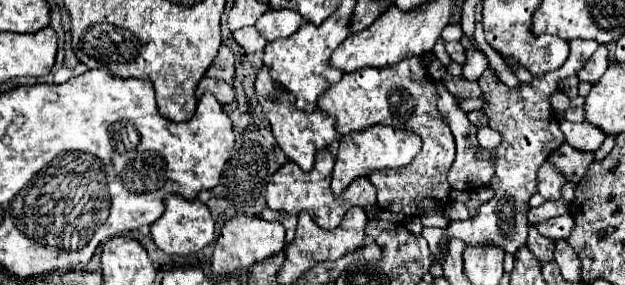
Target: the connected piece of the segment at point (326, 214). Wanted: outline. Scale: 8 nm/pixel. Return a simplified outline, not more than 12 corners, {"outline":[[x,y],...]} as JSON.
{"outline":[[329,150],[311,172],[287,162],[267,184],[271,210],[309,212],[335,230],[351,207],[377,204],[367,178],[333,196]]}

